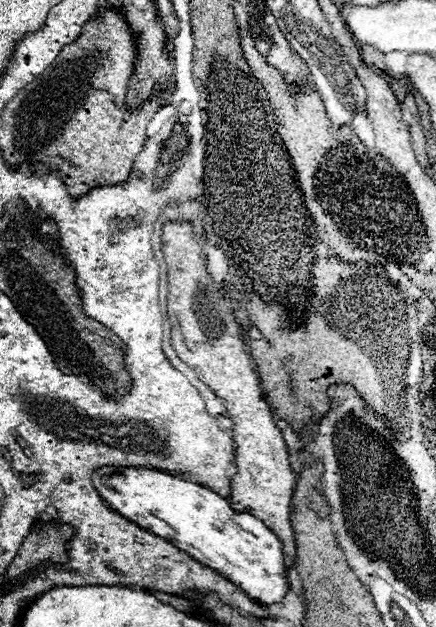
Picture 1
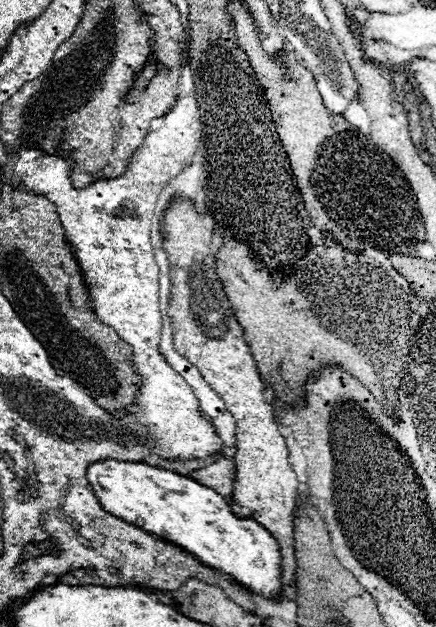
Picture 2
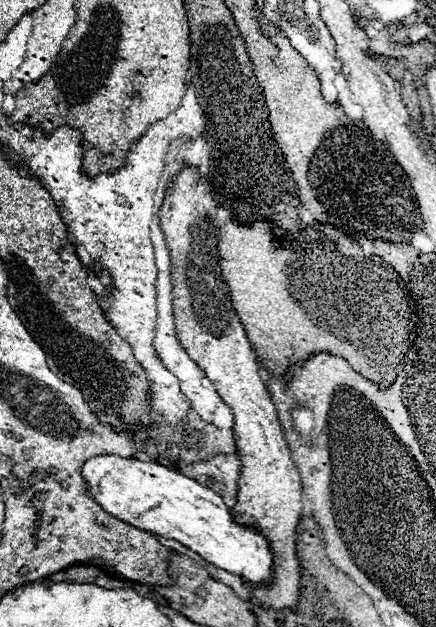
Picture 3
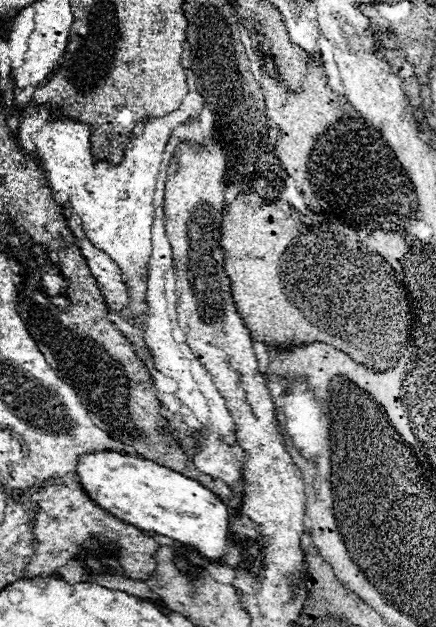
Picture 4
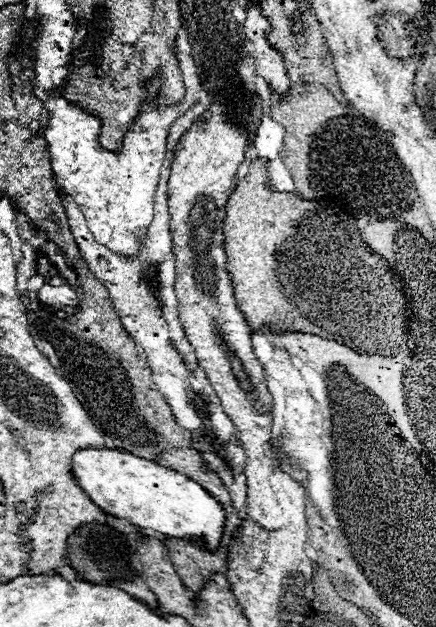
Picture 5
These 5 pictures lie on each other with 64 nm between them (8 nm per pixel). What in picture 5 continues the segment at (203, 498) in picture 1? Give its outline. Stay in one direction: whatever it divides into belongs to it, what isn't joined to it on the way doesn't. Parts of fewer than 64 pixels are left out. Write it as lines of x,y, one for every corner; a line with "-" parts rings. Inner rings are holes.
80,448
72,456
72,476
98,508
102,508
104,512
116,518
128,520
130,524
138,528
152,528
166,536
194,536
194,538
202,536
210,550
214,550
222,538
222,528
226,520
222,506
194,480
178,472
166,470
164,466
152,460
128,454
128,452
120,452
114,448

